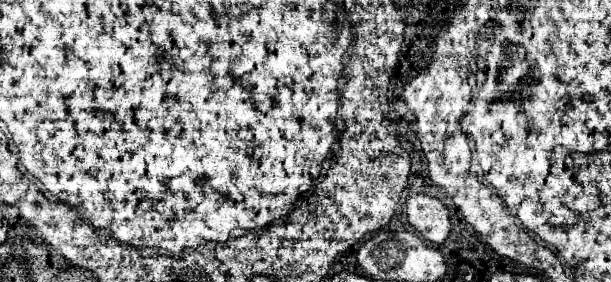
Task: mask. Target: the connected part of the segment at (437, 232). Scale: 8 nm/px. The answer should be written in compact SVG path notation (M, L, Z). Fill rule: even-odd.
M416 194L410 196L406 202L408 208L408 222L414 230L432 244L442 244L450 234L450 214L448 208L432 196Z

